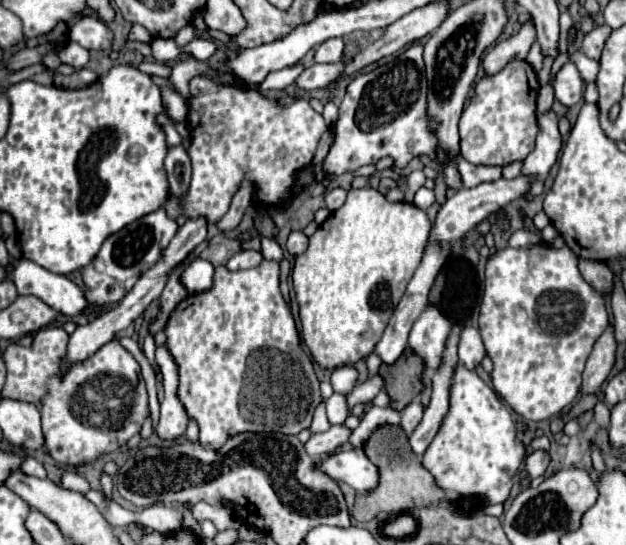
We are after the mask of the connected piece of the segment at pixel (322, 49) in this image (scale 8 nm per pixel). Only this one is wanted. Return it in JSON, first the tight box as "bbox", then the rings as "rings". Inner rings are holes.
{"bbox":[316,39,344,63],"rings":[[[328,39],[316,47],[316,63],[342,63],[344,59],[344,39]]]}

